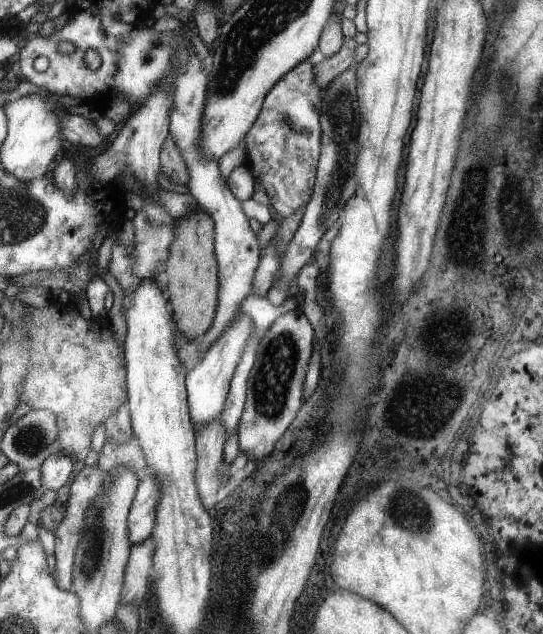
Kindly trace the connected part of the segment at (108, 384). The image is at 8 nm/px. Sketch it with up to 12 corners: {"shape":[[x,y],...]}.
{"shape":[[55,300],[32,311],[20,402],[81,459],[128,400],[109,324]]}

